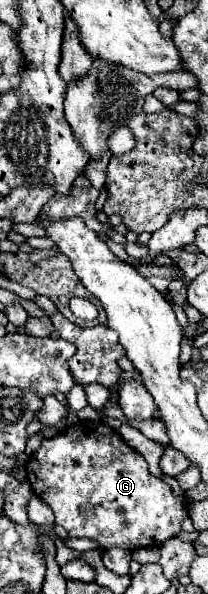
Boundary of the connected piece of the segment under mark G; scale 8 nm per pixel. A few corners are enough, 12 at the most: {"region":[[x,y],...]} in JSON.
{"region":[[102,420],[26,464],[58,526],[102,550],[162,546],[188,500]]}

